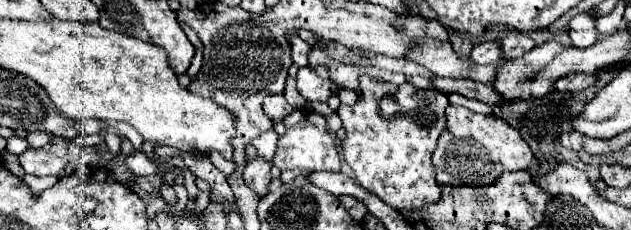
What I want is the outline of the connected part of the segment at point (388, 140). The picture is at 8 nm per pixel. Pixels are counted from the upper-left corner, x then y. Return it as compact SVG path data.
M368 74L360 76L360 100L354 106L340 106L336 110L346 130L346 138L342 142L342 154L346 164L354 170L358 184L376 194L382 202L386 202L394 210L404 208L416 210L440 200L440 186L434 180L436 172L430 156L436 148L440 134L446 128L444 110L448 104L450 104L448 96L434 90L416 90L410 82L396 86L390 82L378 82Z

